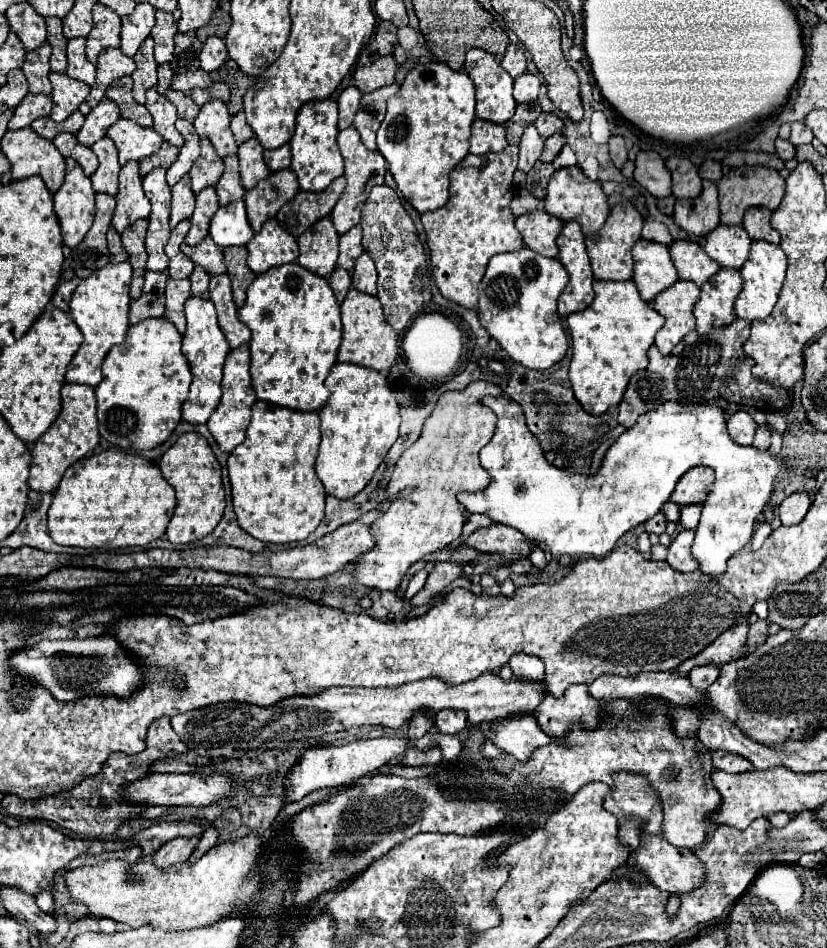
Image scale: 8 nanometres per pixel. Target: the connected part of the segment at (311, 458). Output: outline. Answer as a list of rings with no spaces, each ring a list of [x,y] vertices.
[[[257,400],[253,416],[247,426],[247,438],[239,444],[227,460],[231,498],[239,526],[261,542],[287,544],[305,540],[321,522],[325,510],[325,488],[315,474],[315,458],[319,452],[319,416],[317,412],[297,412],[271,402]]]

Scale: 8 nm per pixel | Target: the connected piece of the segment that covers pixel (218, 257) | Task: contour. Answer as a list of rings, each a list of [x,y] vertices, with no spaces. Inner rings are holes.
[[[207,236],[201,244],[197,246],[189,246],[189,244],[181,244],[181,250],[199,266],[203,266],[211,276],[213,274],[225,274],[225,262],[223,262],[223,254],[221,248]]]

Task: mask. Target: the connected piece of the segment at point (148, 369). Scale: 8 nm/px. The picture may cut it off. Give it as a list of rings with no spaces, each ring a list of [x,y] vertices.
[[[149,318],[129,326],[125,342],[113,346],[105,356],[103,380],[95,388],[101,438],[127,452],[151,450],[163,444],[169,438],[169,434],[175,430],[175,426],[181,422],[181,406],[187,400],[189,384],[191,384],[191,372],[187,358],[181,352],[181,334],[167,318]]]

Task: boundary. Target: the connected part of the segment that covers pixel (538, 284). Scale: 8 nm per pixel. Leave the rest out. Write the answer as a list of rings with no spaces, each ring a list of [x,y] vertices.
[[[527,246],[517,252],[497,254],[489,260],[487,272],[479,282],[479,322],[521,366],[529,370],[551,368],[569,348],[557,314],[557,298],[565,284],[567,272],[557,258],[545,258]]]

